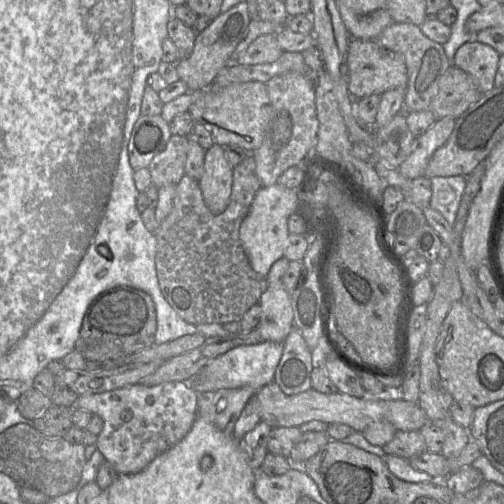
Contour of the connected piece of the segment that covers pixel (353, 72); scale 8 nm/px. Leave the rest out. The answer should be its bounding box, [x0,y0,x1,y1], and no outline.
[347,38,408,99]

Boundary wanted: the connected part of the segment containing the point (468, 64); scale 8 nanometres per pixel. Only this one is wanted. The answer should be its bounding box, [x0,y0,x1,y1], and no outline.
[453,40,500,93]

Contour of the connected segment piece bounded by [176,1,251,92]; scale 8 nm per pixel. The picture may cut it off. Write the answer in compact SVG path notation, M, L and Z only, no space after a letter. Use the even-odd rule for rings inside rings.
M243 1L225 13L219 14L205 30L197 34L190 57L180 59L176 63L180 80L187 84L188 92L203 90L213 83L218 73L231 62L231 56L242 39L250 21L248 4Z

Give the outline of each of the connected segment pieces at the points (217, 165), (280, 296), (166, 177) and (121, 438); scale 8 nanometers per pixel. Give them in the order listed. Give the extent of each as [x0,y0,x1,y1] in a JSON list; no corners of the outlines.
[[199,143,233,214],[256,286,293,343],[148,136,188,188],[75,382,198,475]]

